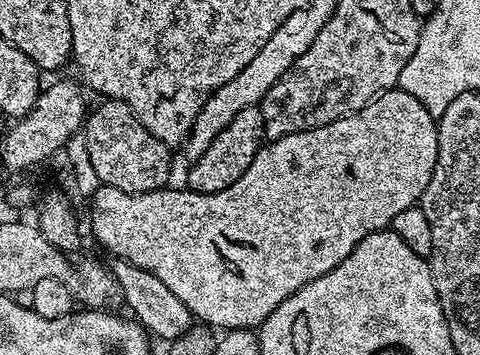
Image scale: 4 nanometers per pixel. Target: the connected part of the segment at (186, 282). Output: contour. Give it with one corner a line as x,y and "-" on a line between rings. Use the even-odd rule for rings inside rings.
399,88
388,89
386,93
380,93
378,97
366,103
359,111
355,111
346,117
335,119
335,123
327,123
323,127
315,127
307,131
299,131
291,135
274,137
268,143
262,144
261,149
255,155
251,167
243,171
243,175
231,187
227,187
218,193
196,193
194,189
182,187
182,189
156,189
146,193
128,193
119,191
119,187
100,184
96,193
91,198
93,206
89,209
89,221
93,224
93,237
109,253
114,253
114,258
129,261
135,267
143,267
143,271
151,271
155,279
163,279
163,284
180,299
193,312
198,322
204,323
217,331
231,329
256,330
299,287
319,279
319,275
327,275
367,235
371,235
380,229
392,226
395,215
401,215
407,211
407,207
420,202
423,191
427,191
427,183
431,183
431,171
435,171
435,159
437,158
437,121
429,114
427,107
415,99
415,95
407,95
407,91

